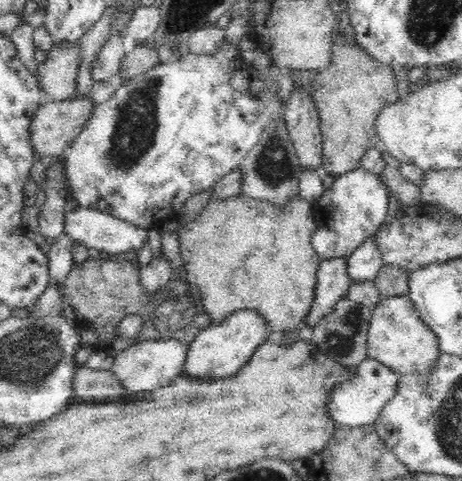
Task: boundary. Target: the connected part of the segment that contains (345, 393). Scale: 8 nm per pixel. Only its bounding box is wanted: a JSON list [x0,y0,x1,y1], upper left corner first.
[325,357,398,429]

